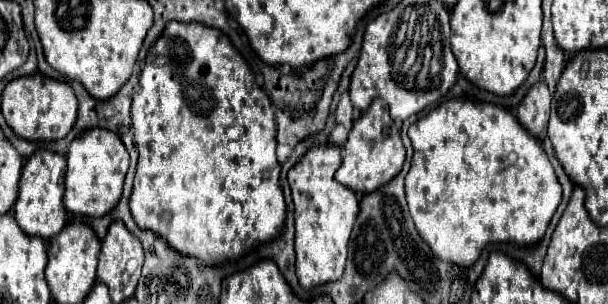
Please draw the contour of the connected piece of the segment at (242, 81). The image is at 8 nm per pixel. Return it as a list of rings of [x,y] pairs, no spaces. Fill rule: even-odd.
[[[168,22],[146,56],[140,88],[132,96],[132,128],[140,158],[130,210],[140,228],[160,234],[176,252],[196,258],[198,266],[236,260],[252,246],[272,242],[284,232],[286,202],[276,162],[272,102],[222,30],[196,22]]]

